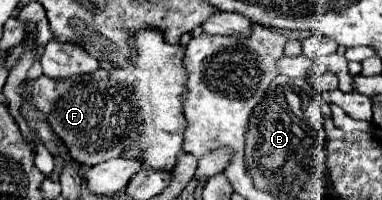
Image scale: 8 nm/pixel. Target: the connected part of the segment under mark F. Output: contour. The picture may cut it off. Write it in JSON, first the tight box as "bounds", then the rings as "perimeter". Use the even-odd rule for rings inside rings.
{"bounds":[31,29,185,169],"perimeter":[[[155,29],[141,31],[135,37],[135,49],[135,65],[113,67],[113,71],[99,69],[87,77],[75,77],[71,81],[49,81],[49,77],[43,75],[31,83],[33,103],[43,115],[47,115],[51,127],[69,149],[69,155],[81,165],[97,165],[119,155],[141,157],[143,167],[151,169],[171,169],[177,163],[177,155],[183,145],[181,93],[185,91],[185,75],[181,59],[185,49],[165,43],[161,33]]]}

